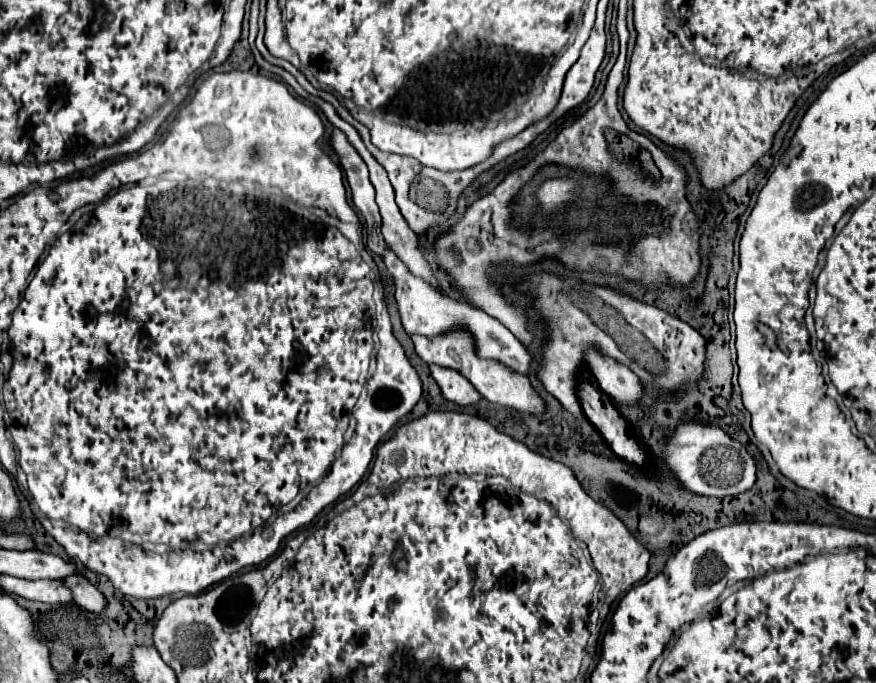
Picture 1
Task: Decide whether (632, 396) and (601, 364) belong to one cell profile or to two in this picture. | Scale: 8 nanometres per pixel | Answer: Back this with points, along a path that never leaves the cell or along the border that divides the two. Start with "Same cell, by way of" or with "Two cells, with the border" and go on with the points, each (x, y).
Same cell, by way of (603, 368)

